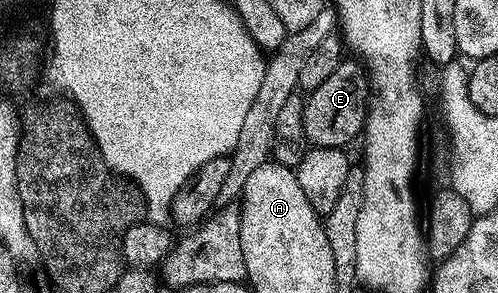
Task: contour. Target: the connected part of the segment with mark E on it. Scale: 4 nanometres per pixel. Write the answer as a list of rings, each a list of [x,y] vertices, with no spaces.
[[[345,60],[338,64],[338,68],[334,68],[334,72],[329,76],[323,84],[318,84],[318,88],[314,88],[307,95],[304,103],[304,131],[312,146],[339,146],[347,147],[347,142],[352,142],[361,137],[364,129],[364,117],[368,115],[368,76],[359,61]]]

